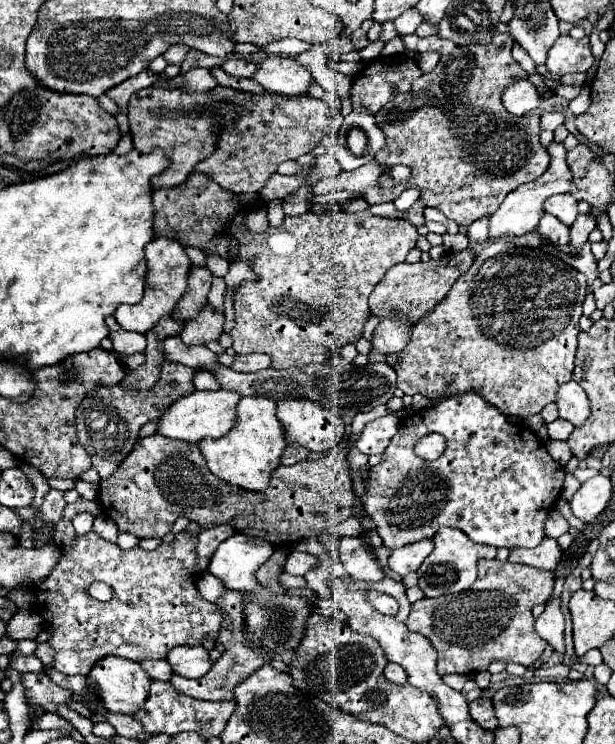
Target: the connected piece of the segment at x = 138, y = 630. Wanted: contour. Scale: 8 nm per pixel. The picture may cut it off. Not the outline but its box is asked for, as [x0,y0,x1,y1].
[33,532,221,676]

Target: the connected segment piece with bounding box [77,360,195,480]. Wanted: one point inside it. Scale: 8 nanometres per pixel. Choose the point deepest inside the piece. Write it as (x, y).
(108, 423)

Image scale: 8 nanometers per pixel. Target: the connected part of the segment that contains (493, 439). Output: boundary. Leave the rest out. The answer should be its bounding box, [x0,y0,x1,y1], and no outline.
[363,392,565,550]

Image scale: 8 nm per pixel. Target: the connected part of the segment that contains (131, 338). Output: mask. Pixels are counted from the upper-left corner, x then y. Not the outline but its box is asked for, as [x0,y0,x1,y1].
[105,316,145,356]

